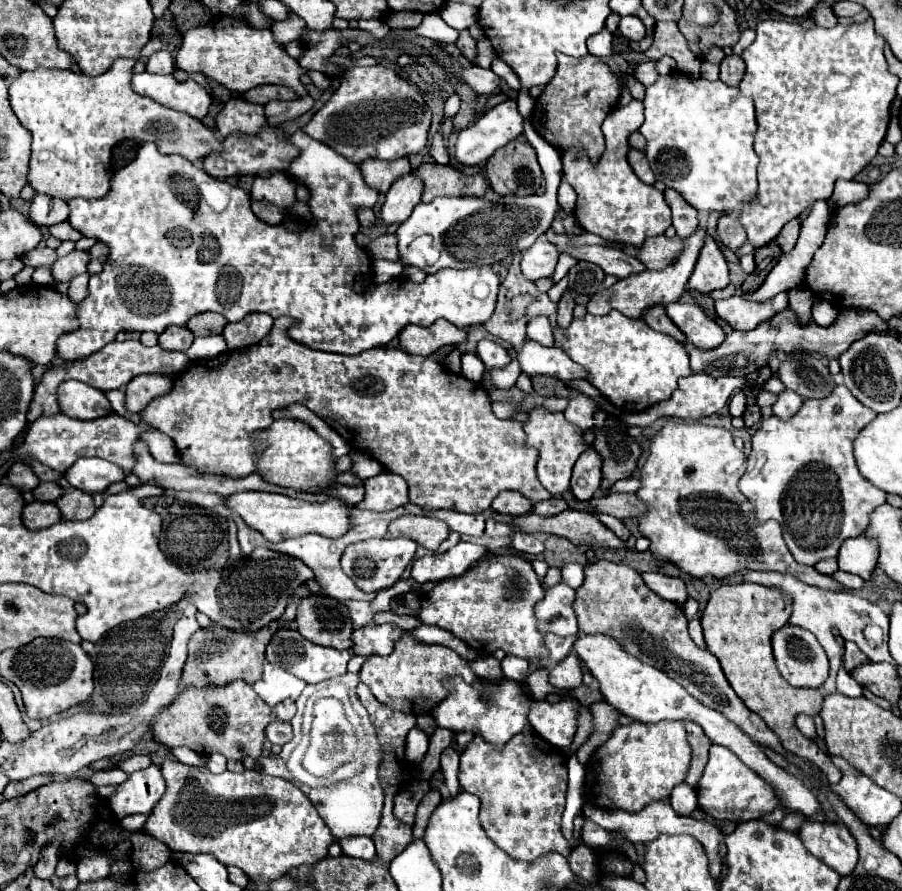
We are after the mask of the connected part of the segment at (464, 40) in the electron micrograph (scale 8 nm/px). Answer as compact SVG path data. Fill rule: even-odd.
M461 31L459 39L457 39L457 49L471 61L477 61L477 47L475 47L475 39L469 35L469 31Z

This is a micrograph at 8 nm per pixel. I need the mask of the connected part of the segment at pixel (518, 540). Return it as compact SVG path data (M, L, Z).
M515 531L515 535L513 535L513 547L515 547L517 551L537 555L537 553L543 551L543 539L541 539L539 535L531 535L531 533L523 533L523 531Z

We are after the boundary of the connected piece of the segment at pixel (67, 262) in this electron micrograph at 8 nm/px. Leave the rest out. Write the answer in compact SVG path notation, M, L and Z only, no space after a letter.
M71 251L69 255L57 259L57 261L51 265L51 275L53 275L55 283L71 281L71 279L77 277L79 273L85 273L85 271L87 271L87 263L89 263L87 251Z

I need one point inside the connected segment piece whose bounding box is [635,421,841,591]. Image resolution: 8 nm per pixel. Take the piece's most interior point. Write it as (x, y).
(695, 517)

